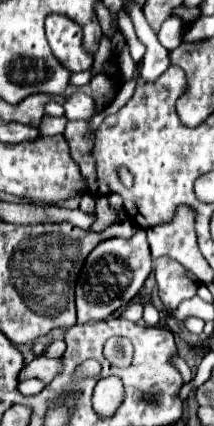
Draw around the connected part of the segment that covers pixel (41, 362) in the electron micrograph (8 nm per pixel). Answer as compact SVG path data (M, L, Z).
M40 355L25 365L20 372L19 381L25 380L25 378L41 378L43 382L49 384L61 370L63 370L63 364L59 359L50 359L45 355Z

